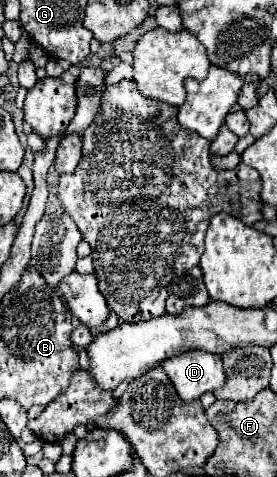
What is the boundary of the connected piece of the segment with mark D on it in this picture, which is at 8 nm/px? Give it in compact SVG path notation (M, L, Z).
M183 352L163 362L165 374L171 378L181 400L197 400L205 392L213 392L225 384L223 362L211 352Z

